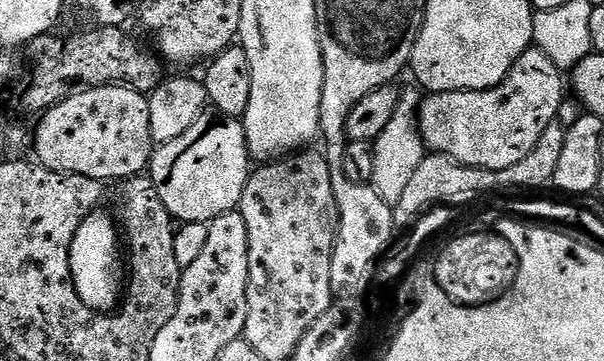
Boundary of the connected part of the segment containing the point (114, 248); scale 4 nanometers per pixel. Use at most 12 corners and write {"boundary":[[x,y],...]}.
{"boundary":[[103,211],[70,248],[76,295],[97,313],[124,297],[120,229]]}

